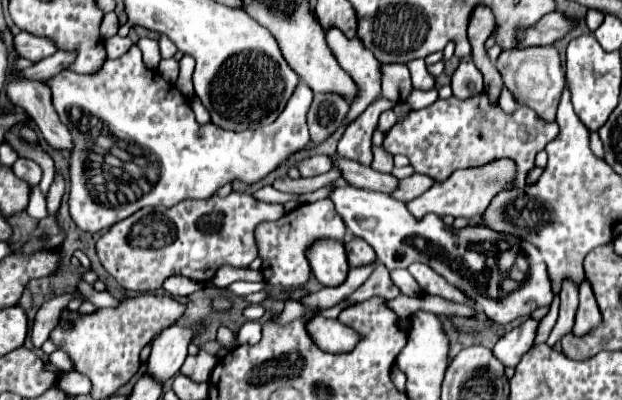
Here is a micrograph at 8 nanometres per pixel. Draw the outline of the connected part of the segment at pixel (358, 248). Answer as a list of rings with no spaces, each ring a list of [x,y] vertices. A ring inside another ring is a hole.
[[[354,237],[350,243],[346,243],[346,255],[348,255],[350,267],[362,267],[362,265],[370,265],[376,261],[374,249],[358,237]]]

